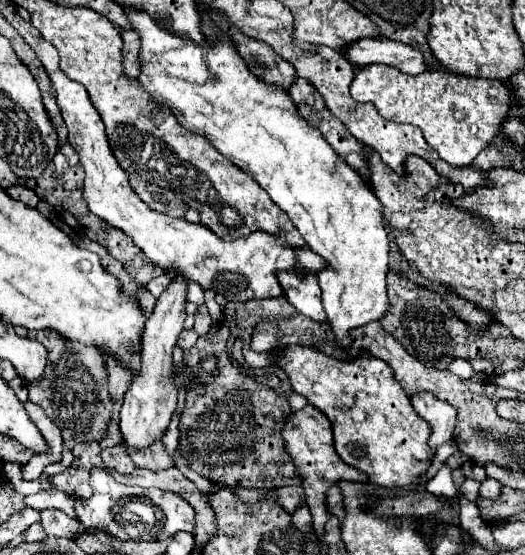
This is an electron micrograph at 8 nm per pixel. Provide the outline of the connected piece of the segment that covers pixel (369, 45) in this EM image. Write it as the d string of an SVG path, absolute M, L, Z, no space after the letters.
M360 39L356 43L350 43L344 49L344 55L350 63L360 67L372 63L384 63L388 67L396 67L402 73L410 75L426 71L424 57L418 49L388 39Z

